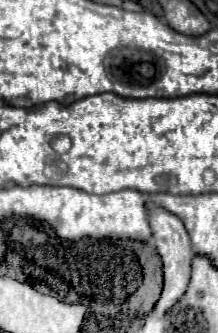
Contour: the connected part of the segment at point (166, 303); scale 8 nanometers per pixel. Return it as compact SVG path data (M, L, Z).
M148 204L148 218L150 218L150 226L152 226L152 244L156 246L160 258L162 258L162 264L164 264L164 290L162 290L162 296L160 300L156 302L154 310L150 312L152 316L164 316L182 296L184 296L184 290L188 288L188 282L190 282L190 262L192 262L192 244L190 244L190 236L182 224L182 220L174 214L170 214L168 210L164 208L158 208L154 204Z

